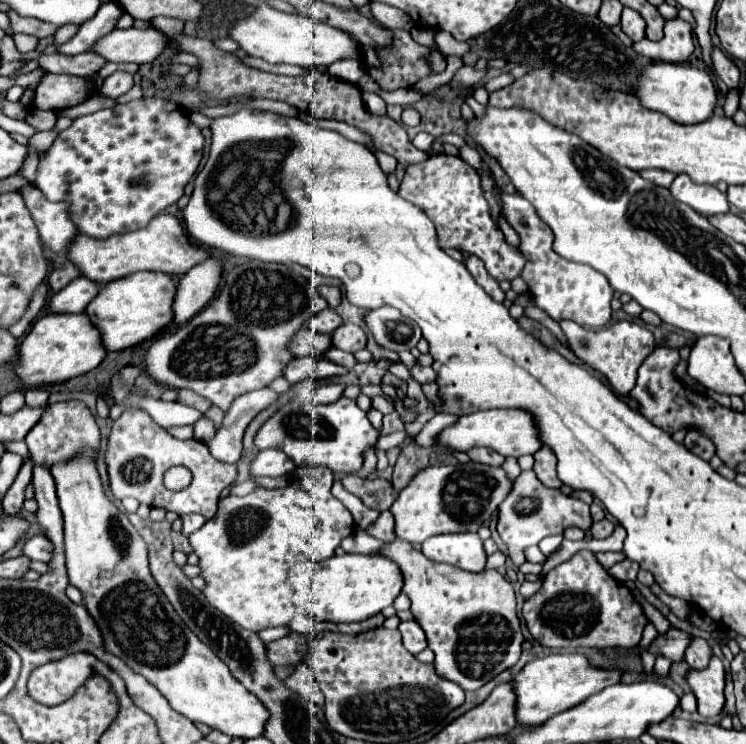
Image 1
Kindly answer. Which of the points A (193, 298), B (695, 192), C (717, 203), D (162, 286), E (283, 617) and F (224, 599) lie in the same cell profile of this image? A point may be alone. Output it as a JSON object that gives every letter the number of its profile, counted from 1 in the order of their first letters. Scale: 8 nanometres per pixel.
{"A":1,"B":2,"C":2,"D":3,"E":4,"F":4}

